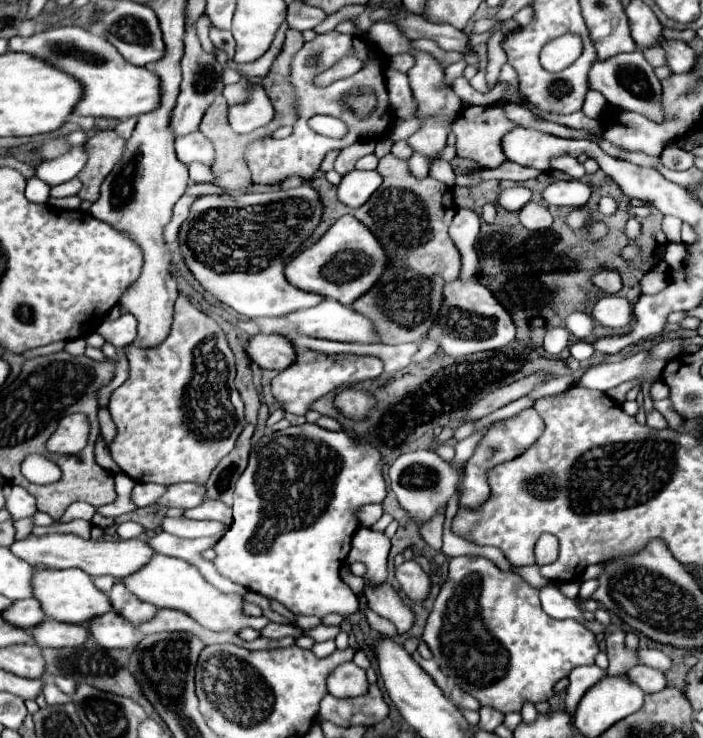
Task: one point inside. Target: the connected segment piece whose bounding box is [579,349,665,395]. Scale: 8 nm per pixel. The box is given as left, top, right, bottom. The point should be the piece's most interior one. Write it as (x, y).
(642, 367)

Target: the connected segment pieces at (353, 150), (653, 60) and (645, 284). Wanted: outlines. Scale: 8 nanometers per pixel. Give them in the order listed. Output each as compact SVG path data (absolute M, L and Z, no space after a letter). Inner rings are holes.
M375 141L355 143L355 145L347 147L347 149L343 149L343 151L339 153L337 161L335 161L335 171L337 171L339 175L347 175L349 171L353 171L353 169L355 169L357 159L361 159L363 155L373 153L373 149L375 149Z
M653 47L645 51L645 59L653 65L653 67L661 67L665 65L665 49L663 47Z
M647 273L643 279L641 279L641 293L659 293L661 289L665 289L667 285L667 279L665 275L657 275L657 273Z

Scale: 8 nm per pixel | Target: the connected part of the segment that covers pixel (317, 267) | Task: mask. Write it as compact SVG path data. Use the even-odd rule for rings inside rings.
M343 215L317 243L285 263L285 277L301 291L335 299L341 305L351 305L357 297L373 287L373 283L381 277L385 263L387 257L373 233L369 233L367 227L361 227L353 215Z

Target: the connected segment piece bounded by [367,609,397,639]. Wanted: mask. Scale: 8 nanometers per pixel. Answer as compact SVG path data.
M371 609L367 611L367 621L369 621L369 625L371 625L371 629L375 629L381 637L395 637L397 635L397 631L395 631L395 627L391 625L391 621L387 621L387 619L383 619L383 617L379 617L379 615L375 615Z

